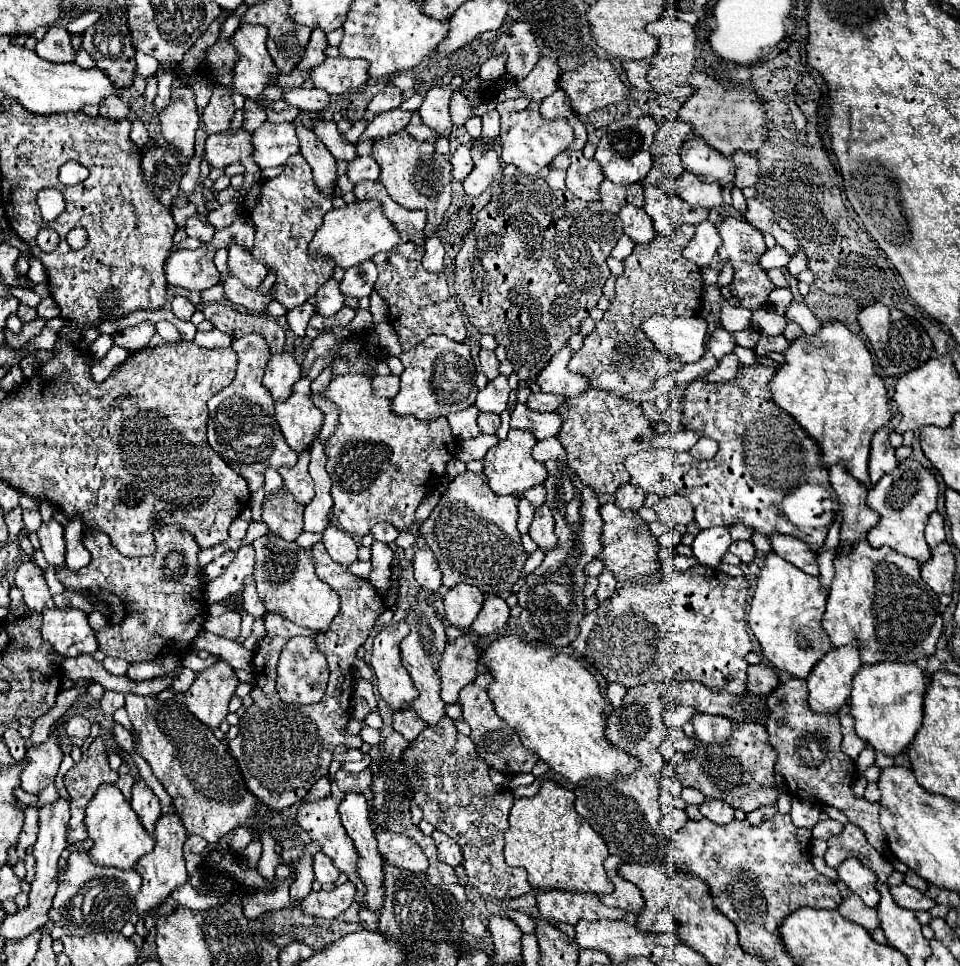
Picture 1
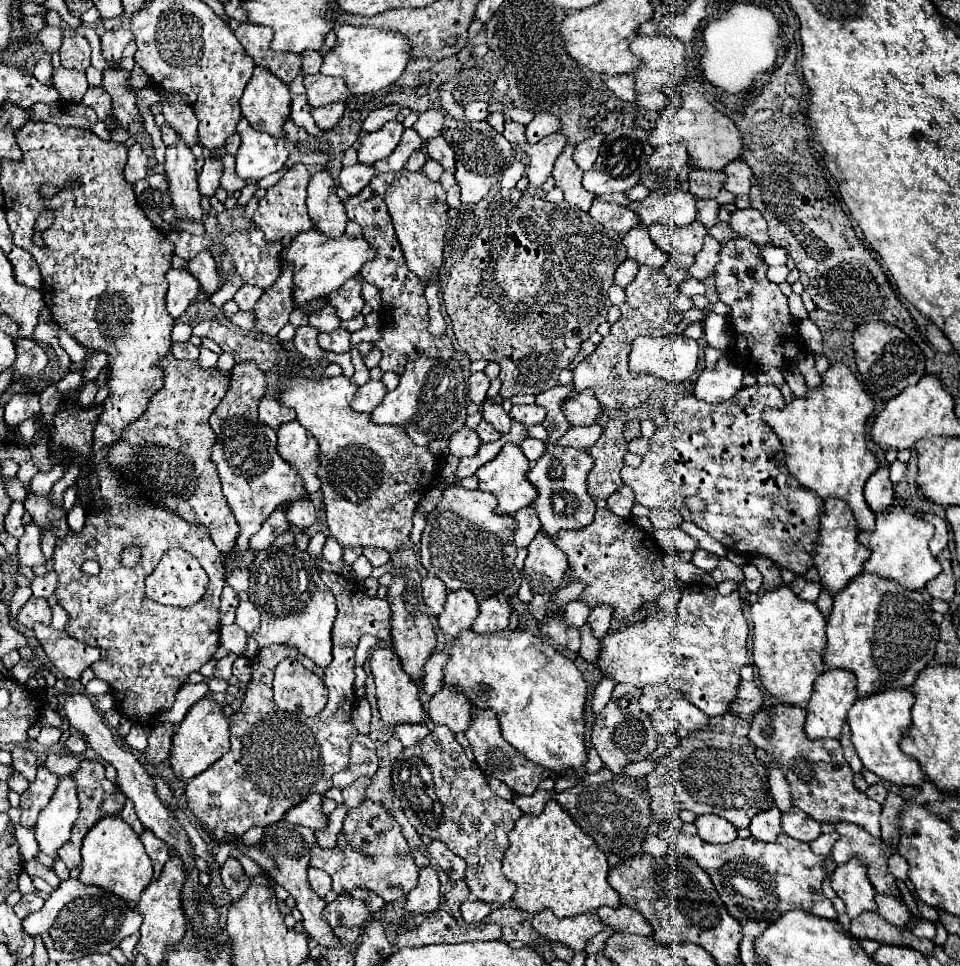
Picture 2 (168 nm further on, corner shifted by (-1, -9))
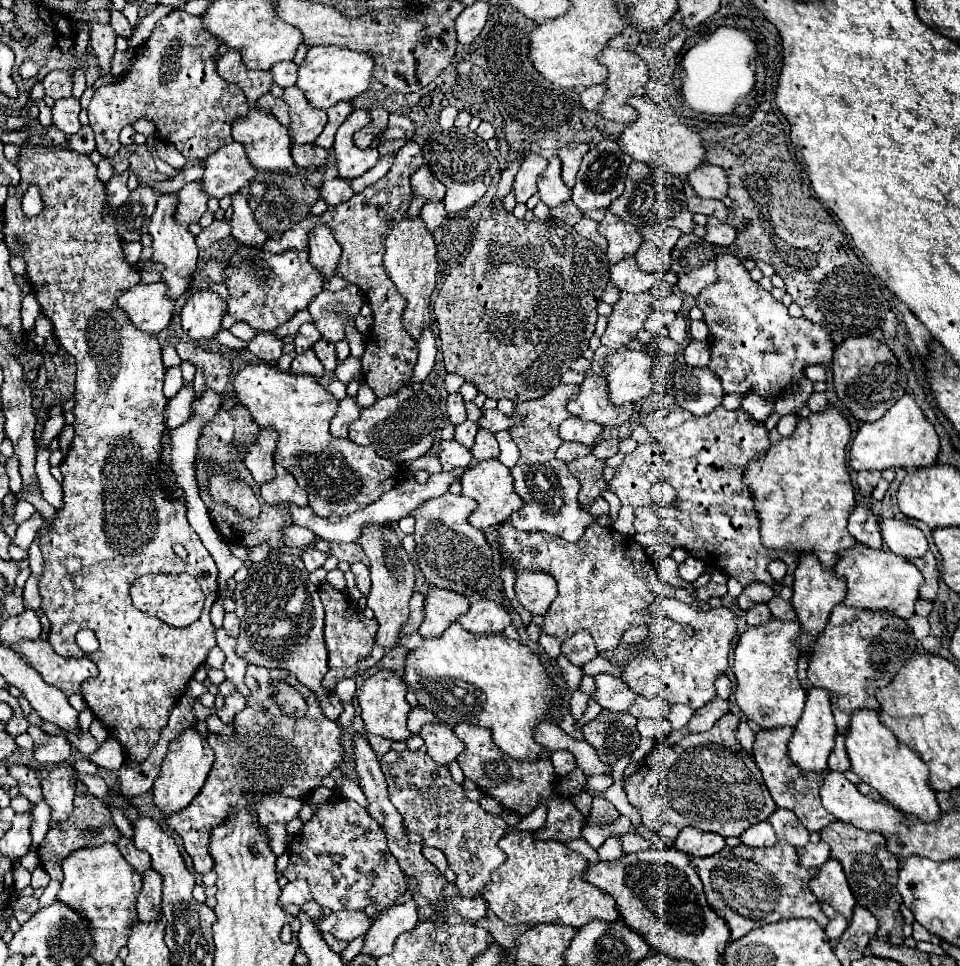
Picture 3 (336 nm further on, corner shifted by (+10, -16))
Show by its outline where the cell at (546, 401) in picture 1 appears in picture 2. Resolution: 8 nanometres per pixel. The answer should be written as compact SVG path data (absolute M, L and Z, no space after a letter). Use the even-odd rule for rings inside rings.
M514 405L510 411L510 417L524 423L524 425L536 425L542 423L546 417L546 409L540 405Z

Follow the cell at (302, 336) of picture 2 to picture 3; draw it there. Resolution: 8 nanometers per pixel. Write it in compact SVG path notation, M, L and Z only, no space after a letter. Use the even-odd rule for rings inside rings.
M309 350L309 352L305 352L305 354L299 354L299 356L293 360L291 372L295 372L295 374L309 374L309 376L313 376L313 378L319 378L319 376L325 374L323 364L317 360L317 356L315 356L313 350Z

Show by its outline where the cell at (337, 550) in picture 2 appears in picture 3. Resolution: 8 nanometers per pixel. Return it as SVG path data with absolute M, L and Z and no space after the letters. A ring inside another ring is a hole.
M311 546L311 548L307 548L307 550L301 554L301 560L303 560L305 568L307 568L309 572L313 572L313 570L317 570L317 568L323 566L323 562L327 560L327 554L323 554L323 552L317 550L315 546Z

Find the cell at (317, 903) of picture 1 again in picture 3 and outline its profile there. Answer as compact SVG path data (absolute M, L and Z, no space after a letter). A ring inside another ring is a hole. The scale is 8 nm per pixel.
M341 910L341 912L331 912L325 920L319 922L321 932L329 932L339 940L355 940L363 934L369 932L373 920L365 912L355 912L355 910Z

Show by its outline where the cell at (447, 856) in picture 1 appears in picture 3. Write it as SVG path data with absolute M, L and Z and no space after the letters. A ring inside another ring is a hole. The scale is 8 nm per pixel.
M423 846L423 856L447 878L447 882L455 882L455 874L453 874L453 870L449 868L449 864L447 864L447 860L445 860L445 854L443 854L439 848Z

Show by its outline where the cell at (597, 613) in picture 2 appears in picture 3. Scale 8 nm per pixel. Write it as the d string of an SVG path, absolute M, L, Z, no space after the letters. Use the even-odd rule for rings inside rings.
M577 632L577 636L571 636L571 640L561 644L561 654L567 656L569 662L583 666L597 656L597 650L593 638L589 638L587 632Z

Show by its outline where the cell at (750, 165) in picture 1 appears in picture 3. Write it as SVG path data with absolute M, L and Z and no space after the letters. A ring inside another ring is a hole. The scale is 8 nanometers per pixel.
M699 166L689 172L687 182L693 186L699 198L725 198L727 196L727 176L725 170L717 166Z

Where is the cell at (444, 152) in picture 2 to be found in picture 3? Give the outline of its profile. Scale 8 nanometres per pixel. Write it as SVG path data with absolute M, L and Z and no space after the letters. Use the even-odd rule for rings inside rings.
M421 166L413 174L411 188L415 196L423 196L425 200L443 200L445 196L445 186L437 178L433 178L433 174L425 166Z

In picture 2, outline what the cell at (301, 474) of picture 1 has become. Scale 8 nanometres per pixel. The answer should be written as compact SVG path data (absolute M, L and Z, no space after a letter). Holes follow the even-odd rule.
M304 497L304 499L296 499L292 503L286 503L288 509L286 509L286 519L296 525L296 527L302 527L302 529L308 529L316 515L314 515L314 503L310 497Z

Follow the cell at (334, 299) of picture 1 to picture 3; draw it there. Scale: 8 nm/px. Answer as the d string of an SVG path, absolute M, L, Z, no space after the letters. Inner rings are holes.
M303 324L301 328L299 328L299 332L297 332L297 336L295 336L295 352L297 354L303 354L303 352L307 352L309 348L313 348L313 344L317 342L321 338L321 334L317 332L317 328L315 328L315 324Z

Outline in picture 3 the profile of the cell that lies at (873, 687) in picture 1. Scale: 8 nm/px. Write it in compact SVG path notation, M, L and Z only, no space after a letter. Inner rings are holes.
M857 710L851 718L851 728L845 734L847 754L851 758L851 770L869 786L873 786L893 808L903 816L915 816L921 822L937 822L941 812L935 800L935 792L927 782L925 762L909 746L899 742L895 734L881 724L875 710Z

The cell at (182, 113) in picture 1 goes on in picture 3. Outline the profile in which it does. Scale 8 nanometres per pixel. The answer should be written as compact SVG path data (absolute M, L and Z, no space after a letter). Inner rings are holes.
M159 194L157 200L157 210L151 216L151 224L149 224L149 234L153 238L153 256L151 262L159 262L163 264L163 272L161 272L161 280L167 286L165 296L171 300L179 300L193 282L193 274L197 268L197 246L195 246L195 238L189 232L189 228L181 228L181 224L177 224L177 220L173 220L173 204L177 202L175 194L171 196L163 196Z

